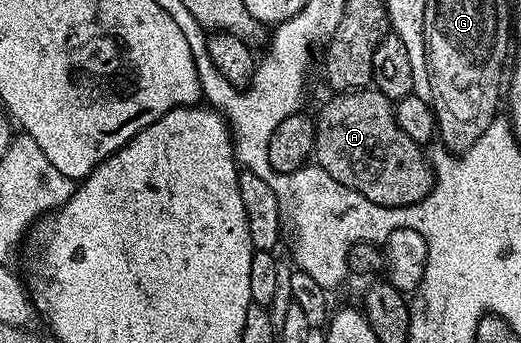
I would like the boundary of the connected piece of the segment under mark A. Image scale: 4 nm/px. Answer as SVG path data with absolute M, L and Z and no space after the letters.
M370 85L356 91L342 91L332 96L315 115L317 136L313 146L316 166L326 171L335 181L342 183L347 189L355 189L363 193L377 205L384 207L406 207L418 203L427 197L433 188L433 164L428 154L424 155L422 144L411 141L403 129L397 124L397 112L394 100L389 99L376 87Z

